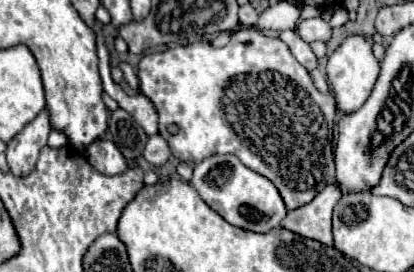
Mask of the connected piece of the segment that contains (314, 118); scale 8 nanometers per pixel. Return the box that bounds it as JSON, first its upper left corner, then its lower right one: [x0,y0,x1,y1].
[139,30,335,210]

